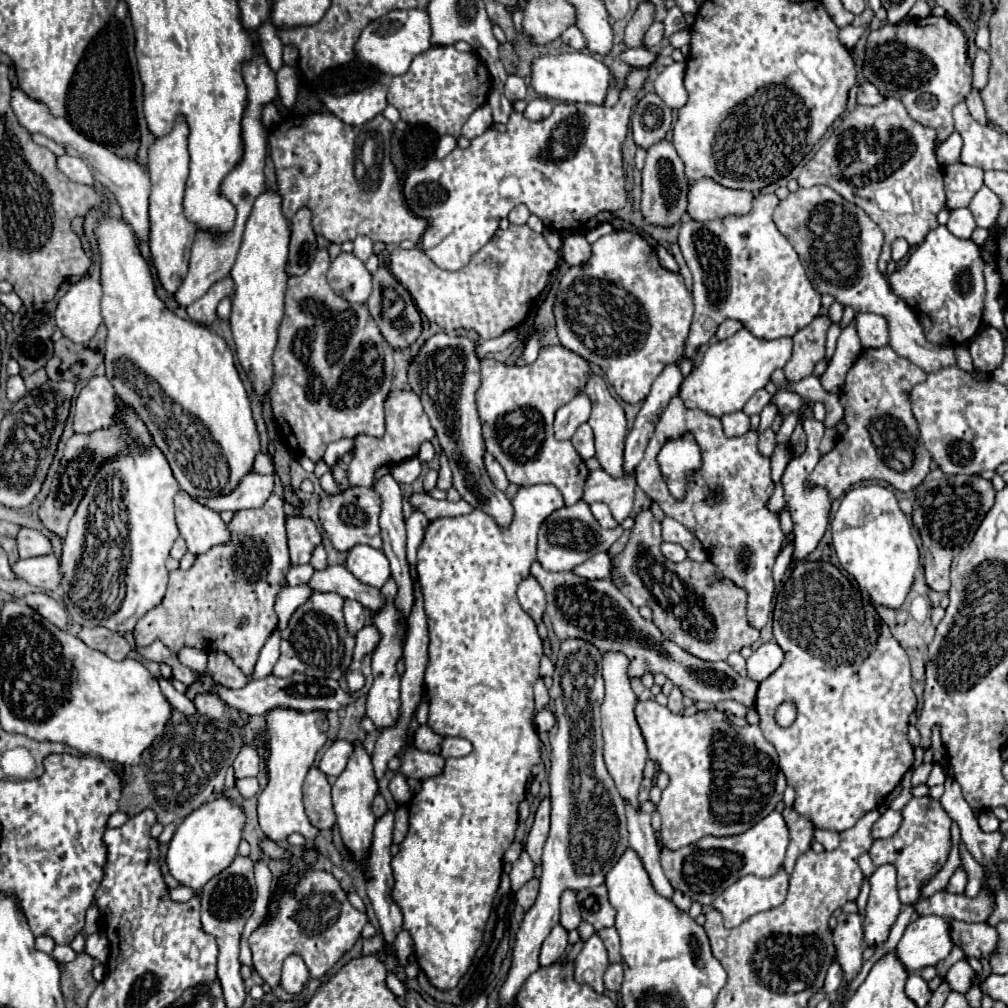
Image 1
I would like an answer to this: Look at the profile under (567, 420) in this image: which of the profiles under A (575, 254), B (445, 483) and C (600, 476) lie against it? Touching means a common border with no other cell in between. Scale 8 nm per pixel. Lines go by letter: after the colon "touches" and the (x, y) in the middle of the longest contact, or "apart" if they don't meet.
A: apart
B: apart
C: apart

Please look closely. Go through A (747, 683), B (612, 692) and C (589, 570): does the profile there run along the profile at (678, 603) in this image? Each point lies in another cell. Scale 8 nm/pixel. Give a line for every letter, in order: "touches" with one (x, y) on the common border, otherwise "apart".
A: touches (682, 647)
B: apart
C: touches (610, 567)

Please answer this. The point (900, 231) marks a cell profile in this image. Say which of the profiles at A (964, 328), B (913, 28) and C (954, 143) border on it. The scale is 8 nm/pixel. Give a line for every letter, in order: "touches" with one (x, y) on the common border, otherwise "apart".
A: touches (925, 236)
B: touches (912, 117)
C: touches (936, 157)

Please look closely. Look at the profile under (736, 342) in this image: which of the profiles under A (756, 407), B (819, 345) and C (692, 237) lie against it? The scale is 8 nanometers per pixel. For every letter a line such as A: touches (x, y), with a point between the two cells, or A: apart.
A: touches (751, 397)
B: touches (791, 352)
C: touches (764, 338)

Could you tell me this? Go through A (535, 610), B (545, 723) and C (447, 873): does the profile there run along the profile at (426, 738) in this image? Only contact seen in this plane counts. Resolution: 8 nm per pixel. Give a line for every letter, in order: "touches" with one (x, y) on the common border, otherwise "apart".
A: apart
B: apart
C: touches (434, 731)

